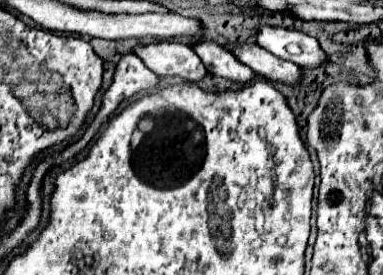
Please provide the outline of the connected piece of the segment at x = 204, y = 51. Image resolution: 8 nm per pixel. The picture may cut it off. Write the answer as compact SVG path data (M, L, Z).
M203 40L203 42L197 42L193 50L199 54L209 74L215 74L225 80L239 82L239 84L249 84L257 76L249 66L241 64L229 50L221 48L217 42Z

